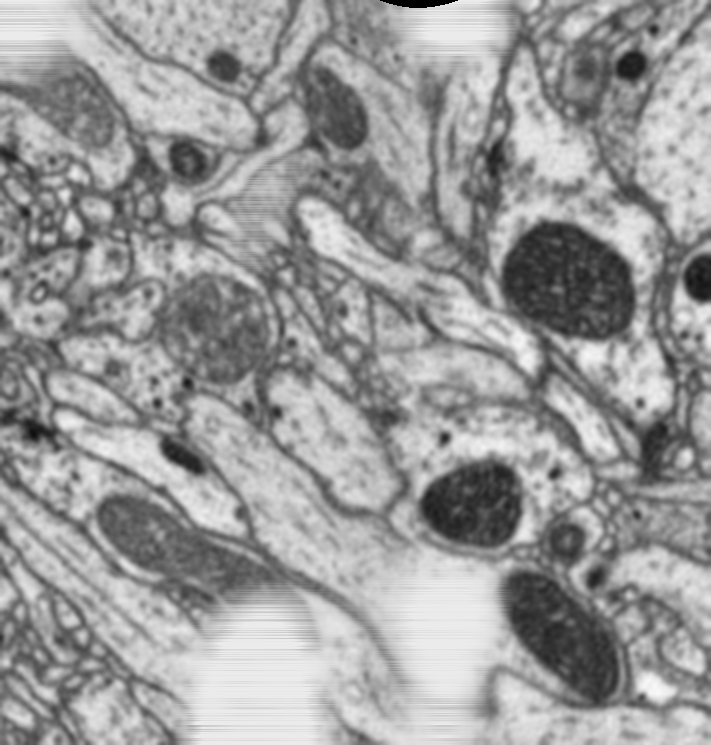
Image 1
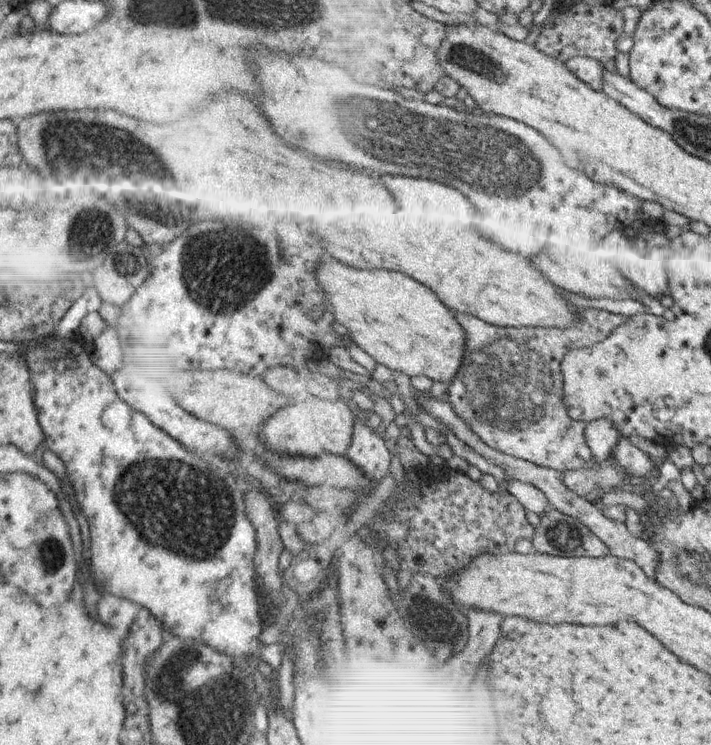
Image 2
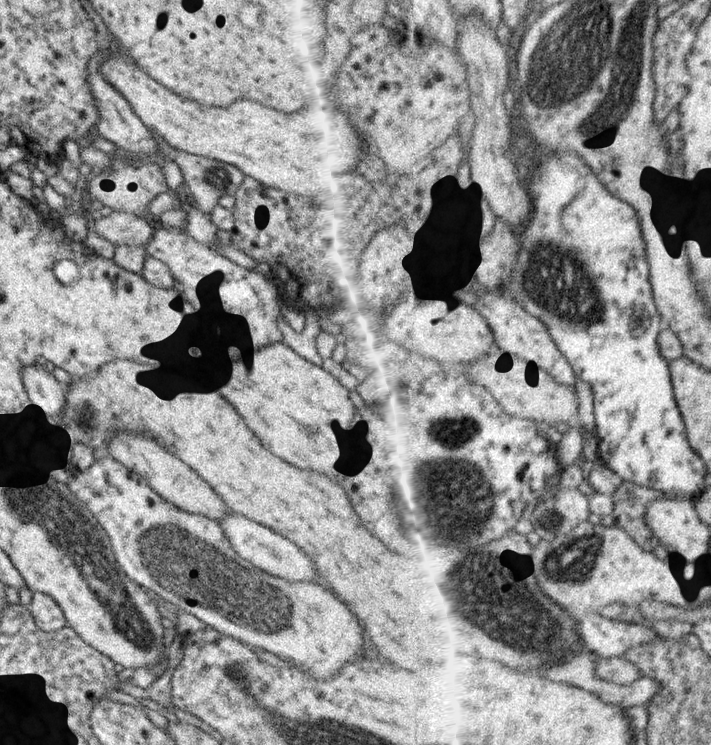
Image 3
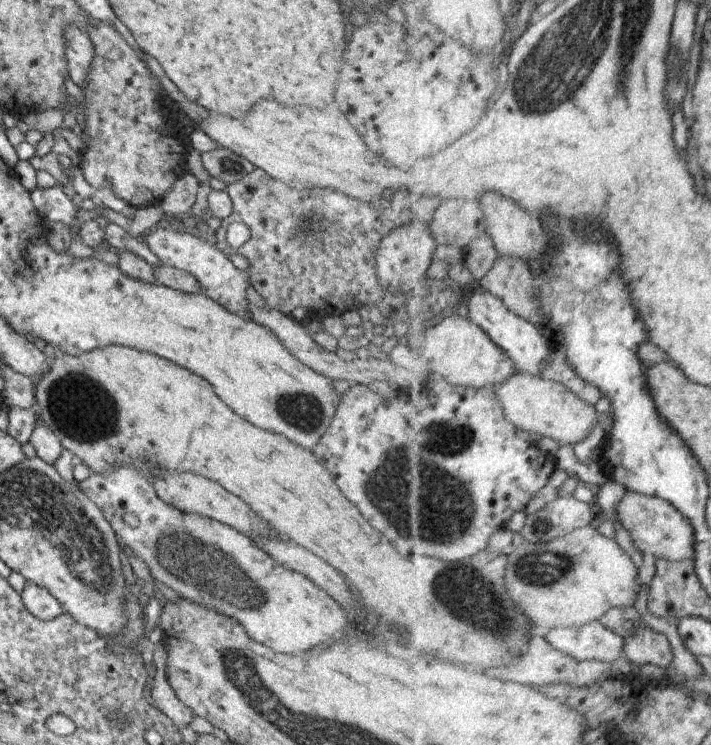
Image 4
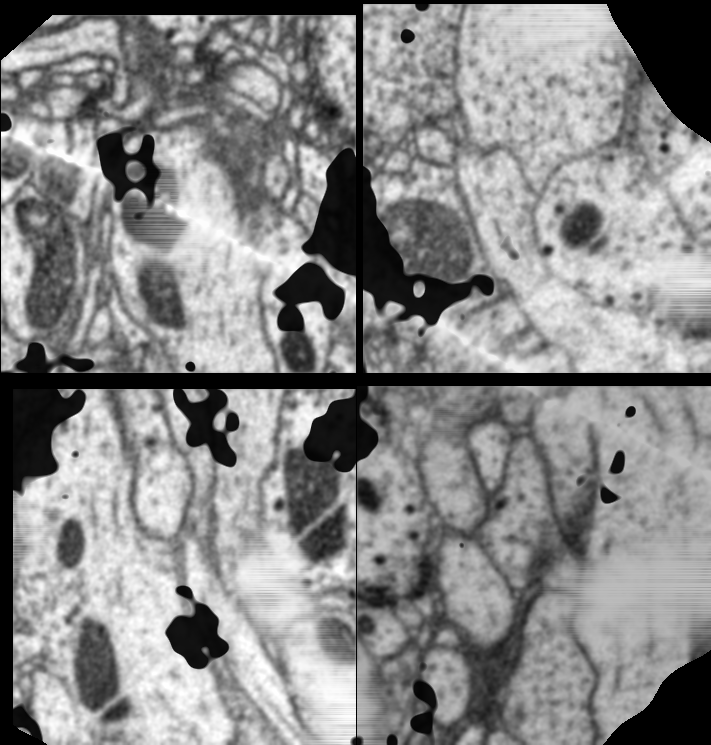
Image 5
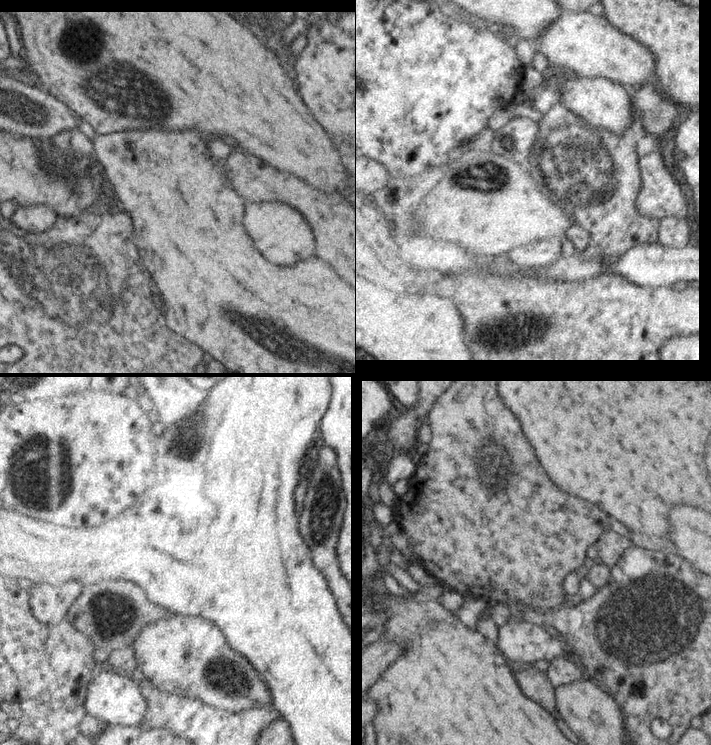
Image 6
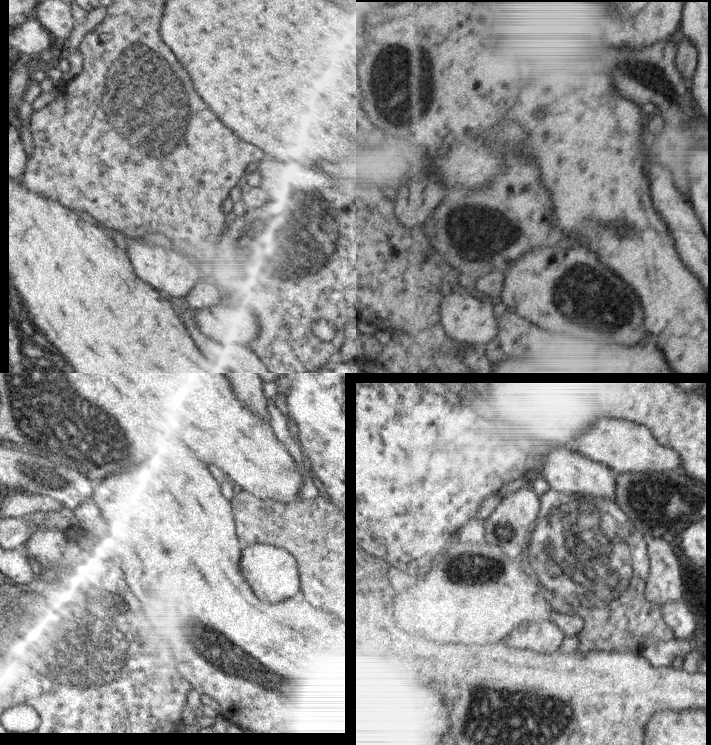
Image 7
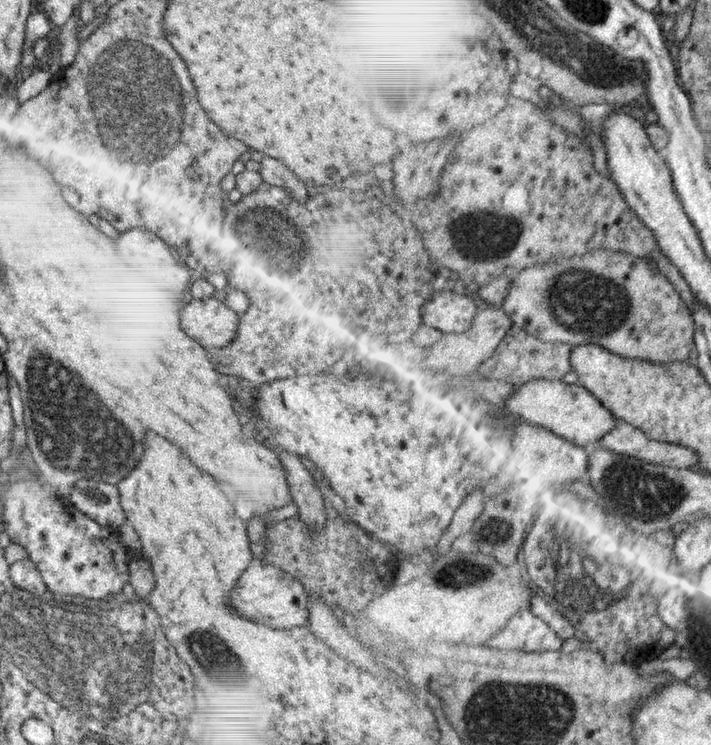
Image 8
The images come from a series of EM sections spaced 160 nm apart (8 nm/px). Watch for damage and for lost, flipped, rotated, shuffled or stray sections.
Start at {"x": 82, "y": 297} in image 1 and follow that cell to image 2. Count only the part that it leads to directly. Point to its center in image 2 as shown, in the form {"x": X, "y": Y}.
{"x": 601, "y": 435}

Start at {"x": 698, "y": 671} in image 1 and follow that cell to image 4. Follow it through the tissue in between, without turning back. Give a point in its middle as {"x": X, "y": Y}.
{"x": 594, "y": 642}

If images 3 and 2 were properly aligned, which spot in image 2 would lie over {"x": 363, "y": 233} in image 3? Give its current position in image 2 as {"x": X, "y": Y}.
{"x": 384, "y": 503}

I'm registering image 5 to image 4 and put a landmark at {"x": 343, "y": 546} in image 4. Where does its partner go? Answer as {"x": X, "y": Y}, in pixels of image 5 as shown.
{"x": 237, "y": 497}

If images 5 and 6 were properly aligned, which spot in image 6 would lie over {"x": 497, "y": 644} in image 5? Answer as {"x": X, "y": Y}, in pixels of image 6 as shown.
{"x": 622, "y": 56}

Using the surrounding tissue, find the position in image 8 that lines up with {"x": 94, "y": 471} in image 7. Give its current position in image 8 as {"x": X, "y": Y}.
{"x": 115, "y": 480}

